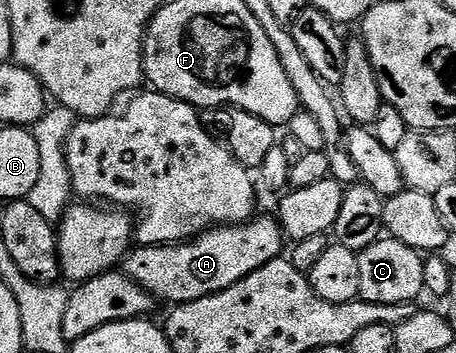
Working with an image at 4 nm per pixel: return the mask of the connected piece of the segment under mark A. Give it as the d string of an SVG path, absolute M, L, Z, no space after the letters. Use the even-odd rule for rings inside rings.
M257 214L244 224L214 226L188 242L130 247L125 254L123 271L158 301L166 300L169 306L176 306L227 290L227 286L247 278L247 274L255 274L259 266L267 266L267 262L282 255L281 240L280 219L276 215Z

